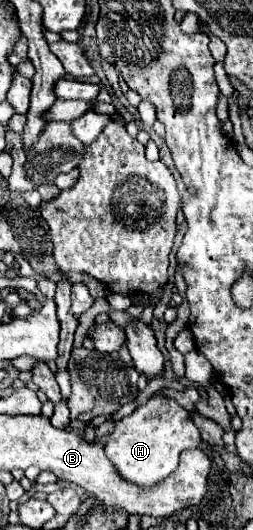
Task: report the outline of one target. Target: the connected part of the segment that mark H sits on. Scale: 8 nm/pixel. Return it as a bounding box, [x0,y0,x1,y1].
[104,392,202,488]

